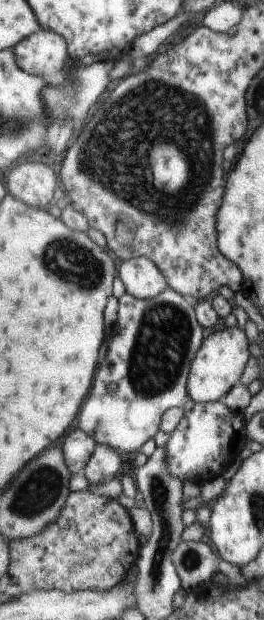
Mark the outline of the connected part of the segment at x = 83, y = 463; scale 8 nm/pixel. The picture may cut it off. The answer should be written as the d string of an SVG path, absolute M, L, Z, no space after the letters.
M82 428L72 430L63 439L62 449L66 455L67 466L73 475L81 475L86 471L87 463L91 460L95 448L97 448L96 440Z

